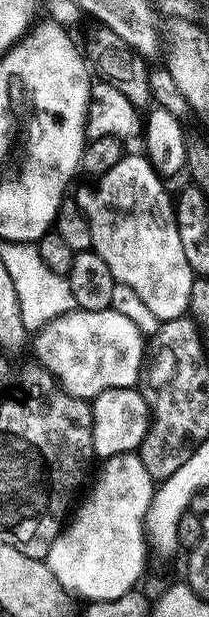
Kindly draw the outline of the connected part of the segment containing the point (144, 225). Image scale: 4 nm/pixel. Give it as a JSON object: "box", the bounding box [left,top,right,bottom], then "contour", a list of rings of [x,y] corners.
{"box":[85,161,193,320],"contour":[[[122,161],[111,171],[98,176],[92,183],[95,184],[92,187],[90,184],[85,191],[85,206],[93,221],[96,248],[109,261],[116,276],[133,284],[137,293],[141,293],[141,297],[149,303],[149,309],[153,309],[156,320],[183,319],[187,314],[187,302],[193,280],[189,265],[185,261],[185,249],[181,241],[180,204],[167,196],[168,190],[164,184],[143,161]]]}

